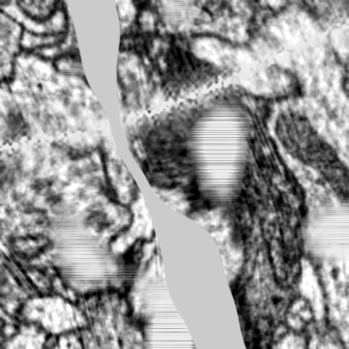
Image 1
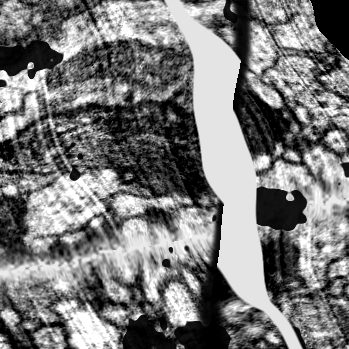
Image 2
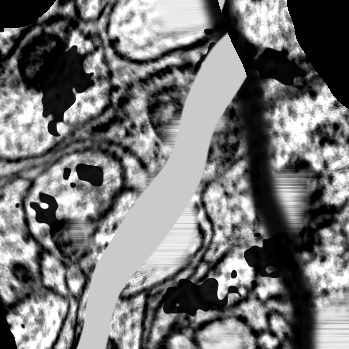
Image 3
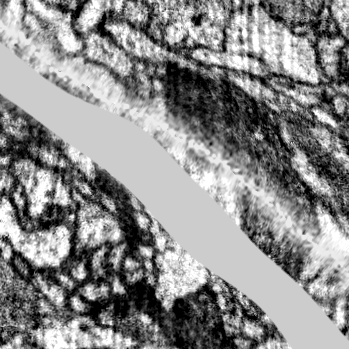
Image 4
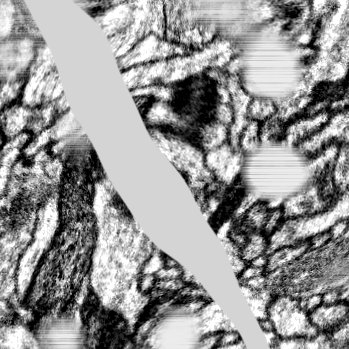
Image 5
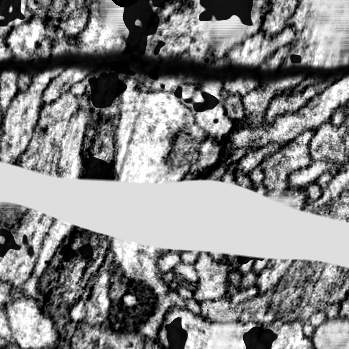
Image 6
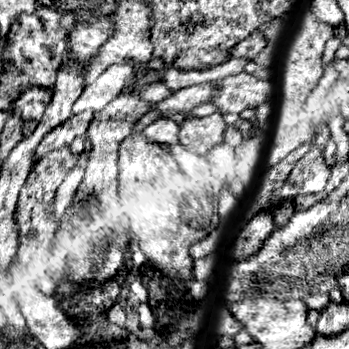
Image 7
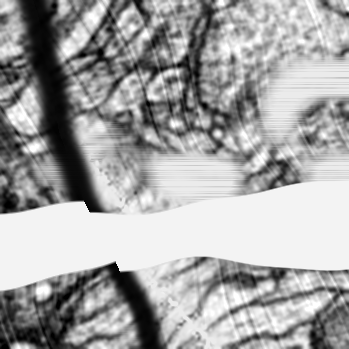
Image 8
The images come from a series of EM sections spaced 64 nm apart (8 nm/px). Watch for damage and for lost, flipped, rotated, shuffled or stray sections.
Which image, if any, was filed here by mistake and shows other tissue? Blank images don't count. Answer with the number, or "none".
3

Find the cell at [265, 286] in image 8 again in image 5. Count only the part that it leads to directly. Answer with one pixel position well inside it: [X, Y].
[150, 49]

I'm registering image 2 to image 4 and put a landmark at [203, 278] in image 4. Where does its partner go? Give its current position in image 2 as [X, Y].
[38, 192]

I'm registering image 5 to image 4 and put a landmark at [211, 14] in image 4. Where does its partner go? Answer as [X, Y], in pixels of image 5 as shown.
[171, 1]

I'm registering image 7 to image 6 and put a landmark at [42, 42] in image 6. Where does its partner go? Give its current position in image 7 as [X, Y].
[53, 36]

